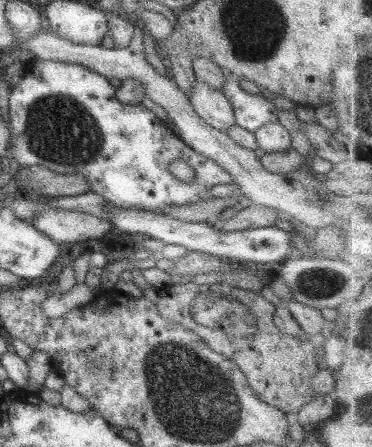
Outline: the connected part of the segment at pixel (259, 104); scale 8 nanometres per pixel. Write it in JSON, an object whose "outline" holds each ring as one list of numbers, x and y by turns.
{"outline":[[228,73,222,91,234,105,236,125,256,132,261,126,279,120,276,105,268,97,248,93,238,85,238,79]]}

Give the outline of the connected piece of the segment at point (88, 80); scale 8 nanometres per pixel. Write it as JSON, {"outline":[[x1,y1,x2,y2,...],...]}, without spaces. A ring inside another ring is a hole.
{"outline":[[44,61,40,68,25,69,22,79,10,90,9,95,8,128,11,146,7,152,11,152,12,158,19,166,40,165,56,173,82,175,90,183,90,191,111,201,115,206,160,212,168,205,190,205,210,201,214,198,210,194,212,186,234,183,232,175,212,159,192,150,174,134,165,121,142,103,122,104,116,98,116,88,110,84,110,79,85,66],[176,159,186,161,196,171,196,178,190,184,180,182,168,170,168,163]]}

